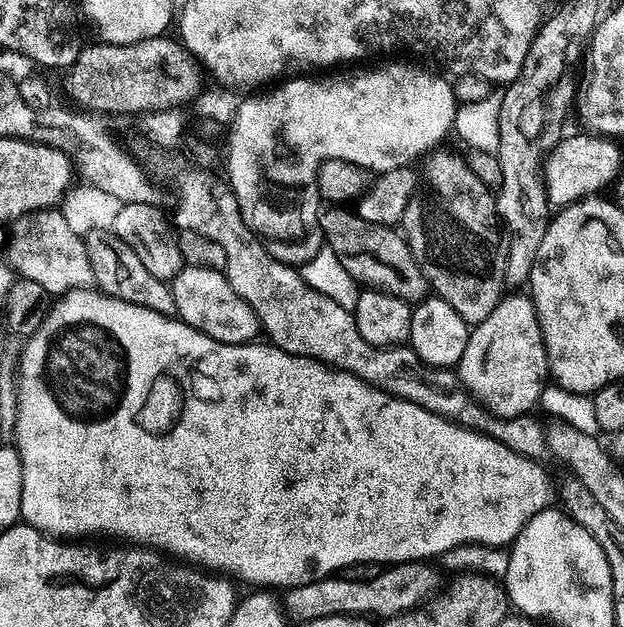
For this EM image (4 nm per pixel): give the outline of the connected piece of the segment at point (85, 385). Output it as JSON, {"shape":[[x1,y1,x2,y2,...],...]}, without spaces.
{"shape":[[80,290,66,293,51,307,40,330,25,341,26,349,23,350,22,361,18,364,18,422,16,424,18,441,16,441,16,447,24,466,22,520,31,524,33,528,37,528,39,532,47,533,55,538,90,538,93,537,90,536,93,532,103,532,106,536,119,536,122,539,119,541,129,542,134,546,149,546,167,557,181,558,203,570,209,570,214,574,225,574,235,581,243,580,244,583,254,584,250,586,257,586,262,590,279,590,278,588,289,590,296,586,308,586,308,582,324,580,328,576,341,573,342,569,353,564,393,566,411,562,430,562,435,559,433,556,442,556,445,552,452,551,453,548,464,547,465,544,483,544,486,548,504,547,503,549,505,549,507,546,513,545,514,540,522,533,524,526,530,519,543,512,544,509,551,507,550,480,542,470,541,463,508,450,508,446,496,442,492,437,485,436,482,432,474,432,470,428,462,428,459,424,452,424,442,416,432,414,407,400,389,396,387,392,373,388,368,382,347,372,337,371,328,364,322,364,319,360,313,360,307,356,289,356,287,352,275,348,269,342,258,343,221,344,208,338,203,332,197,332,195,328,188,326,183,320,161,316,105,294]]}

